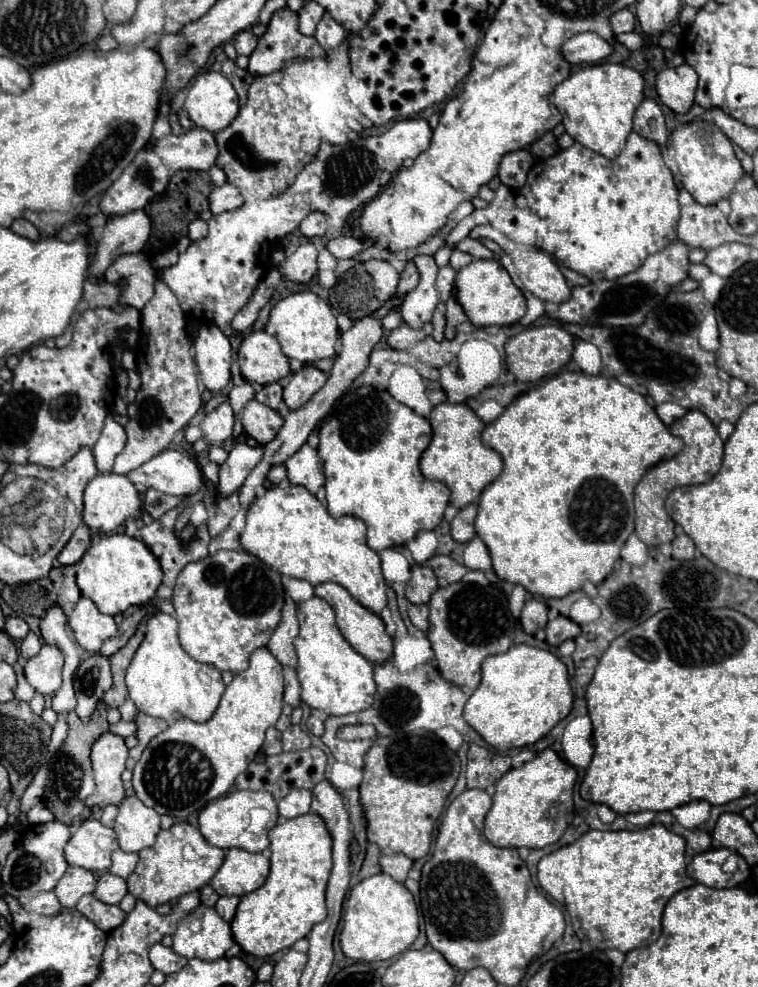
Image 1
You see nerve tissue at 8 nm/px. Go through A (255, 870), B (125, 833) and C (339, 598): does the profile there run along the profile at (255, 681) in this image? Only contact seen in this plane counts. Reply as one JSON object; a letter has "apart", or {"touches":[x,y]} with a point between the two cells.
{"A":"apart","B":{"touches":[145,803]},"C":"apart"}

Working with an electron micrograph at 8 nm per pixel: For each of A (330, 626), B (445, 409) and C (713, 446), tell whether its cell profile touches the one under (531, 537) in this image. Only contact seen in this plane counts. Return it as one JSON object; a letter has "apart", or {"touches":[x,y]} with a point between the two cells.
{"A":"apart","B":{"touches":[498,454]},"C":{"touches":[667,458]}}

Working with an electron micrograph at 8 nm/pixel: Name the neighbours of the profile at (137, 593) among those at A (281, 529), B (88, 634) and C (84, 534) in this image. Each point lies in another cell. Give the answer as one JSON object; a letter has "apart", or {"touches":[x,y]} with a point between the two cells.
{"A":"apart","B":{"touches":[97,607]},"C":{"touches":[85,551]}}

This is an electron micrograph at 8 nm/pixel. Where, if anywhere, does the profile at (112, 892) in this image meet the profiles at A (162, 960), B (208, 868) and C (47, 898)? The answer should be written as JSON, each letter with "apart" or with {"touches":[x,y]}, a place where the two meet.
{"A":"apart","B":{"touches":[126,885]},"C":"apart"}

